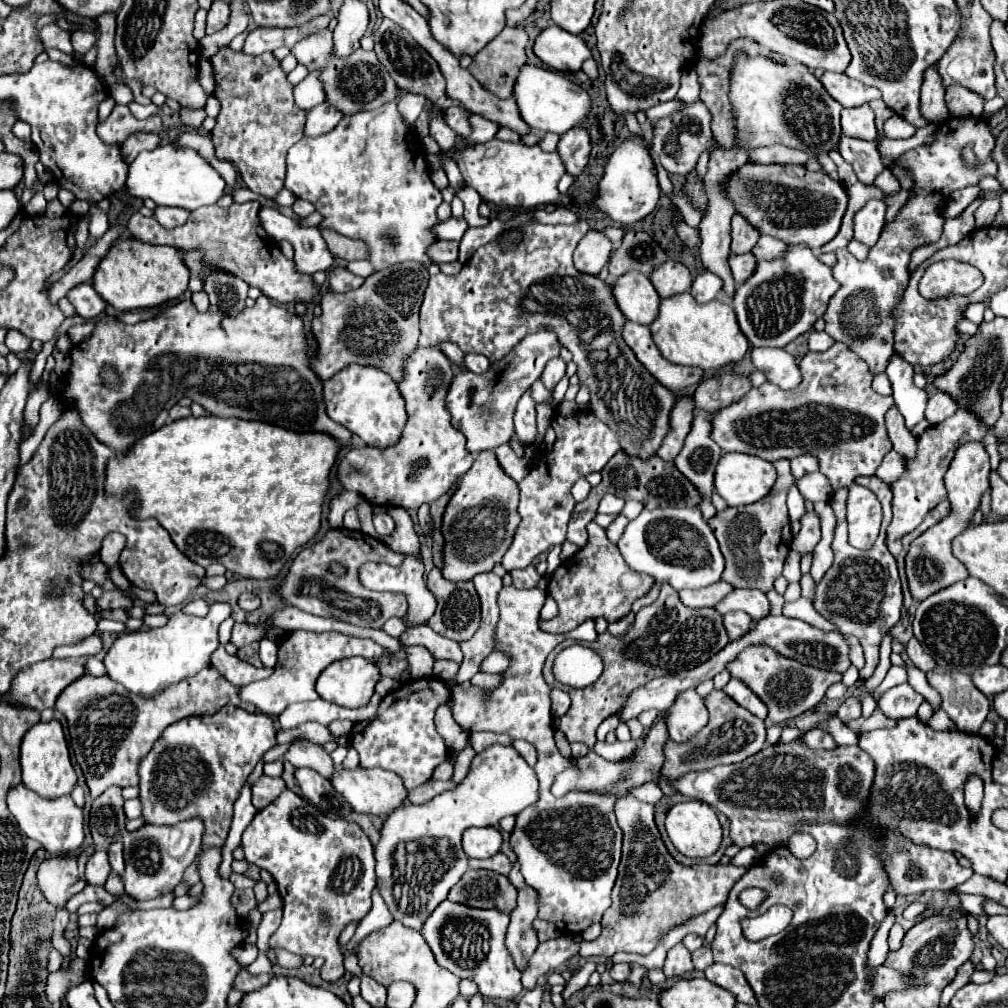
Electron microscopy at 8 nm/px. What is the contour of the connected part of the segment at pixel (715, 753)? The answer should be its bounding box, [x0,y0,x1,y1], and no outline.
[661,690,765,782]

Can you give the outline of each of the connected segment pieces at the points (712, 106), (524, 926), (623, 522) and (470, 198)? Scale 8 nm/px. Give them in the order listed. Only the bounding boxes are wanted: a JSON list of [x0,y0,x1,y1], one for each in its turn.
[[695,38,759,148],[507,861,539,970],[607,514,629,542],[457,186,489,226]]

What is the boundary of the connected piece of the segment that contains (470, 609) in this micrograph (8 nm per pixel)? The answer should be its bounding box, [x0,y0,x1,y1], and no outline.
[427,566,481,642]

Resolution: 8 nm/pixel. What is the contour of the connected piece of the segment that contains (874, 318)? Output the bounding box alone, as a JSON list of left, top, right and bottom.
[823,118,997,374]

